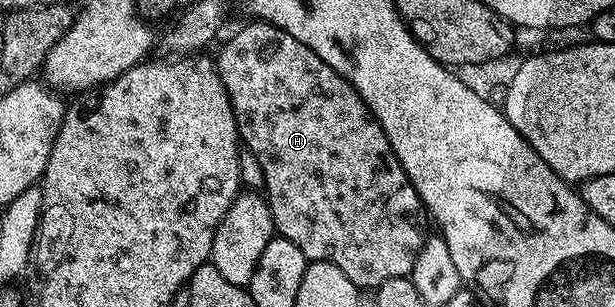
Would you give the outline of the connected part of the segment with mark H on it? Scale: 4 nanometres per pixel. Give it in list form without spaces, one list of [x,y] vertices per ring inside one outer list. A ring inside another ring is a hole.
[[[253,20],[248,24],[250,26],[243,27],[218,54],[215,54],[215,61],[219,76],[227,88],[231,108],[235,112],[237,133],[244,149],[254,154],[263,170],[265,177],[263,190],[271,208],[274,231],[280,237],[291,240],[291,244],[295,244],[295,248],[299,248],[299,252],[303,252],[303,256],[309,262],[330,262],[343,268],[343,272],[347,272],[347,276],[358,288],[376,288],[383,284],[383,280],[410,277],[415,260],[419,256],[419,248],[423,248],[427,237],[427,231],[425,231],[427,215],[421,205],[421,197],[409,183],[409,177],[403,172],[383,128],[374,120],[373,114],[356,88],[343,76],[339,76],[339,72],[331,69],[322,58],[315,56],[315,52],[311,52],[307,44],[299,44],[295,36],[283,32],[271,22]]]

